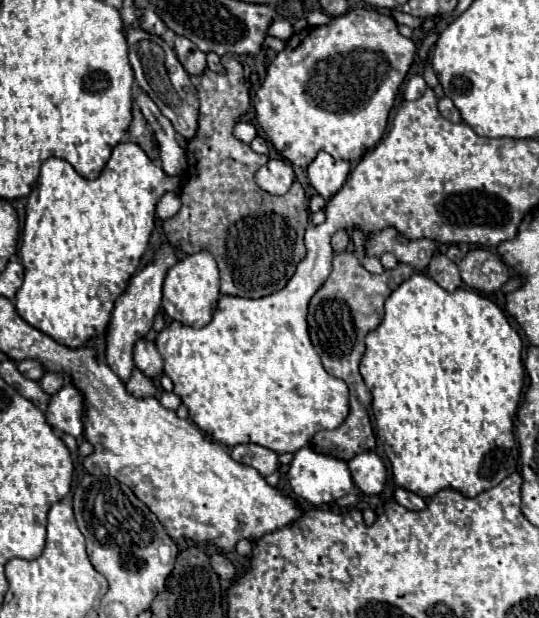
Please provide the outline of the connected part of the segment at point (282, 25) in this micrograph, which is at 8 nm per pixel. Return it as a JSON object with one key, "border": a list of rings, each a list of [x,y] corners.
{"border":[[[278,18],[278,20],[272,22],[268,34],[270,34],[270,36],[276,36],[276,38],[280,38],[280,40],[288,40],[288,38],[292,36],[292,24],[290,24],[288,20],[280,20],[280,18]]]}

